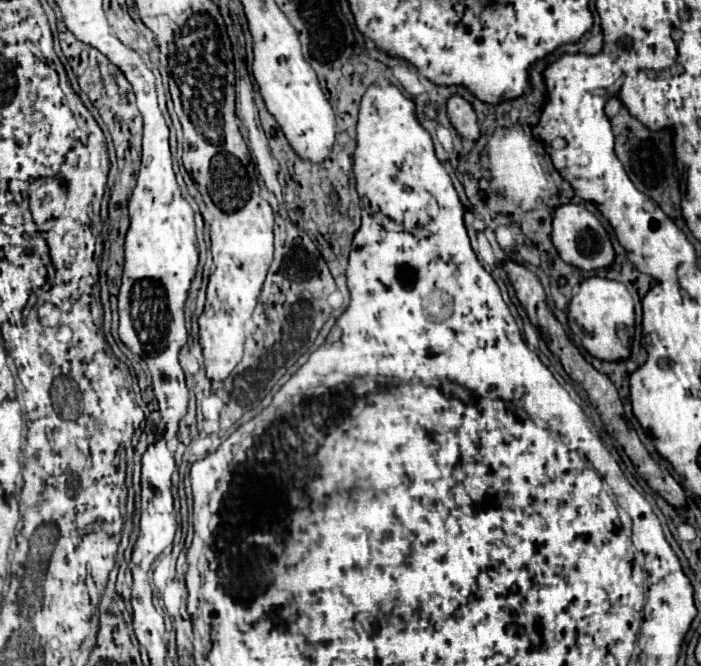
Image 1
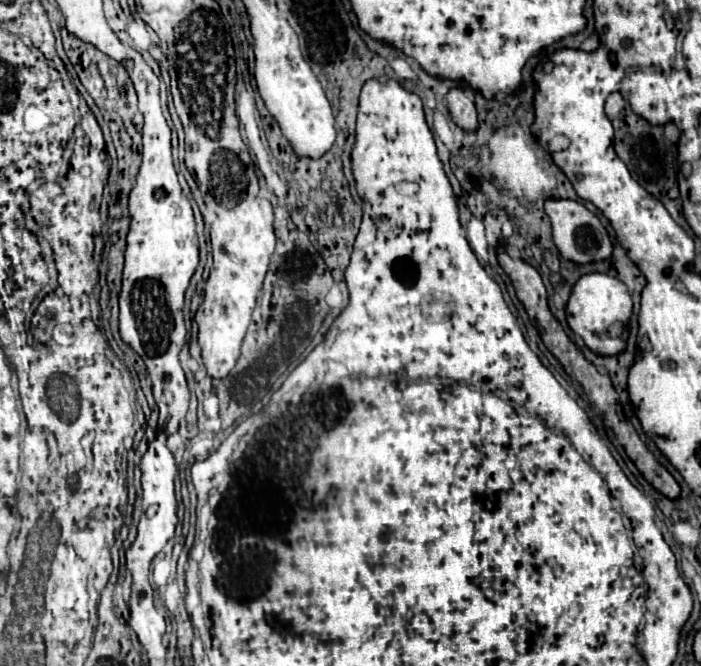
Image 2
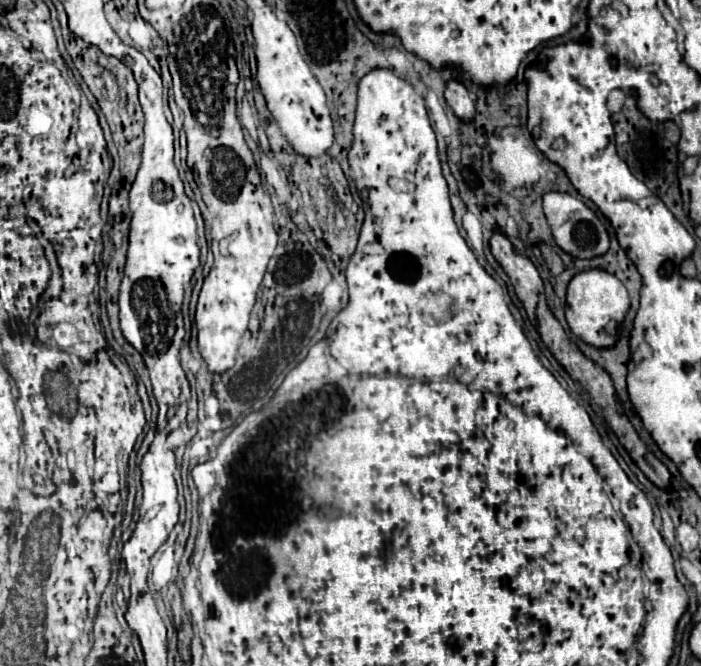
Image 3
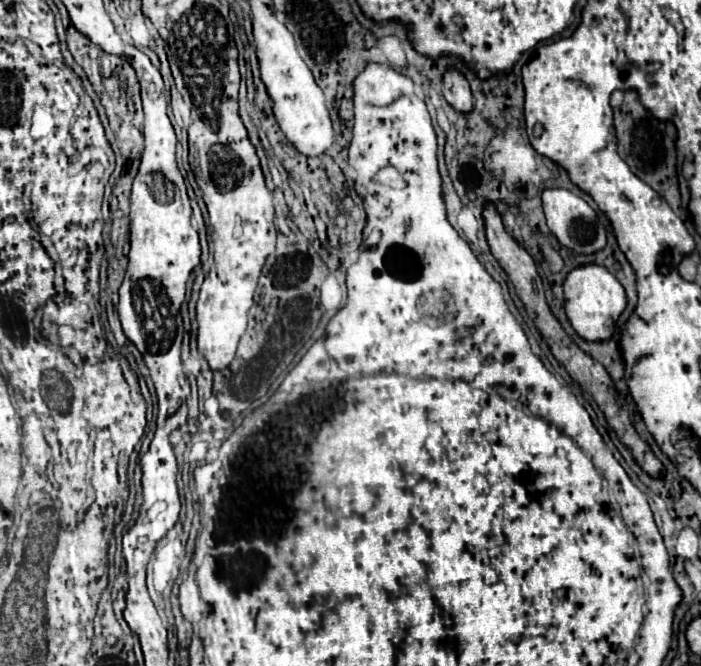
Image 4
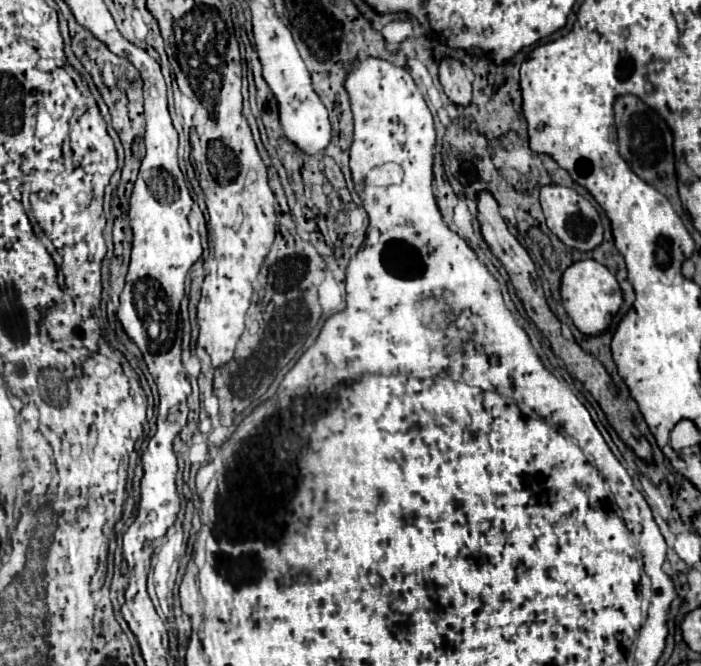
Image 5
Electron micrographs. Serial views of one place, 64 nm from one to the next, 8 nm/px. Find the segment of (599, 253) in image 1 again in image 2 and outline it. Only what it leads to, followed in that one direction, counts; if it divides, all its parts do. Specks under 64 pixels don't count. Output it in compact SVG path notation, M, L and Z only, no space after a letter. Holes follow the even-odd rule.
M548 200L544 208L552 220L554 244L560 250L564 260L570 260L576 264L592 264L592 262L608 260L612 256L612 242L608 238L606 228L586 206L574 200Z

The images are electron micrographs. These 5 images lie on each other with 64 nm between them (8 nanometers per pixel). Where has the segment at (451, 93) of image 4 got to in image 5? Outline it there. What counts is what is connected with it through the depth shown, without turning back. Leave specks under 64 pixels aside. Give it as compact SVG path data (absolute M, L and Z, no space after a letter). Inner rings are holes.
M446 58L440 64L440 82L444 86L444 94L456 104L456 106L468 106L472 98L472 86L466 78L464 66L458 60Z

